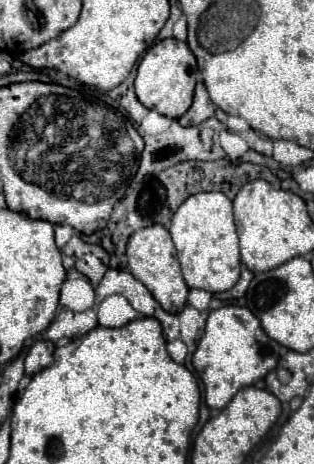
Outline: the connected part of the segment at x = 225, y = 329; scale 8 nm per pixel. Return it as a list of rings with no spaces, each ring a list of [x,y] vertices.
[[[229,304],[211,310],[205,332],[193,354],[193,366],[204,385],[205,402],[217,410],[227,406],[239,388],[251,386],[275,369],[279,350],[281,346],[263,332],[259,318],[249,308]]]

